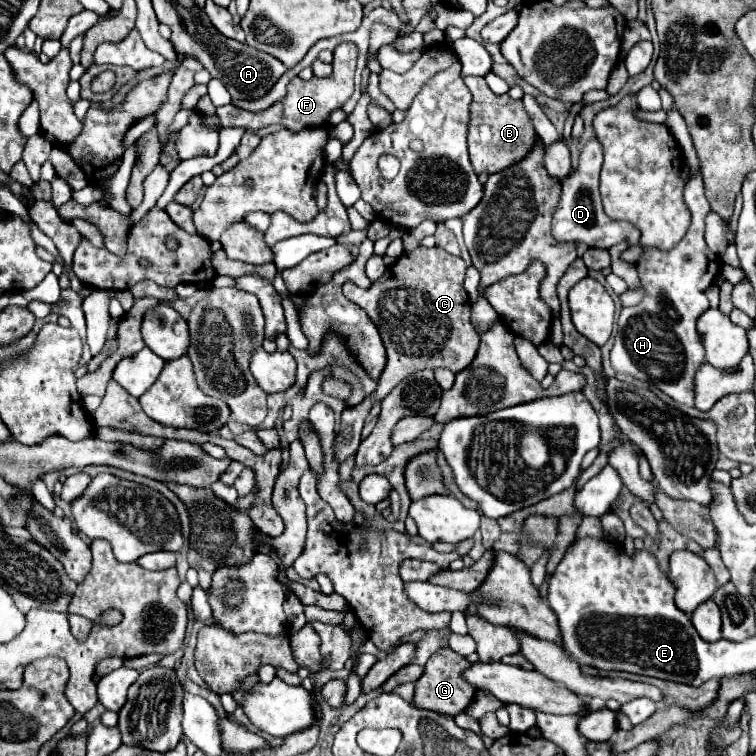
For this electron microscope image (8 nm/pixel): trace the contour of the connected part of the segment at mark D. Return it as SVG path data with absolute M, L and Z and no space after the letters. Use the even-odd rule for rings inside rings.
M592 138L584 144L578 160L578 168L562 180L562 196L552 220L552 236L560 242L584 242L592 248L610 248L618 242L638 244L640 230L626 220L612 220L602 212L598 176L602 168L602 144Z

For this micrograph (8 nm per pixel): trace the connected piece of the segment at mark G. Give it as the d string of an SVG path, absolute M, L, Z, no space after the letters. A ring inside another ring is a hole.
M442 648L442 650L434 652L430 656L430 664L426 664L422 678L414 684L416 686L414 688L414 704L420 708L428 708L434 712L448 714L448 716L456 716L456 714L464 712L472 704L474 694L476 694L476 688L472 688L462 678L464 670L468 670L468 668L470 668L470 662L450 648Z

